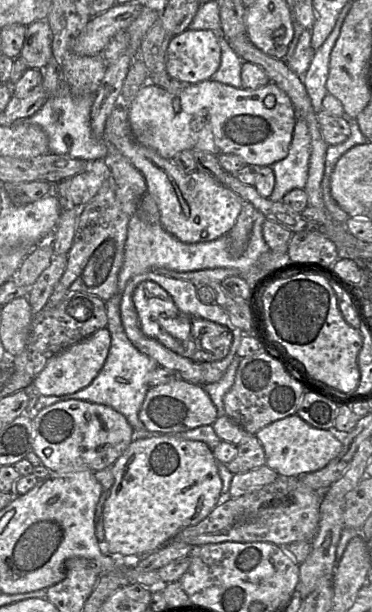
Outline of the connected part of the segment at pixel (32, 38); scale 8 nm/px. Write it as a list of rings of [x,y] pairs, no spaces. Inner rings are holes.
[[[46,20],[35,21],[27,26],[25,41],[18,58],[23,59],[28,68],[44,69],[53,62],[53,34]]]

